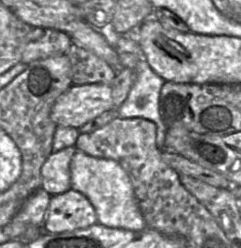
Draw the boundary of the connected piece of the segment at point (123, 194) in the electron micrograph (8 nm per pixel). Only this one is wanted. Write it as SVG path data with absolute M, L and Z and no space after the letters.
M76 151L70 162L70 175L71 188L82 193L91 202L99 224L130 231L141 231L146 228L131 180L117 161L96 158Z

